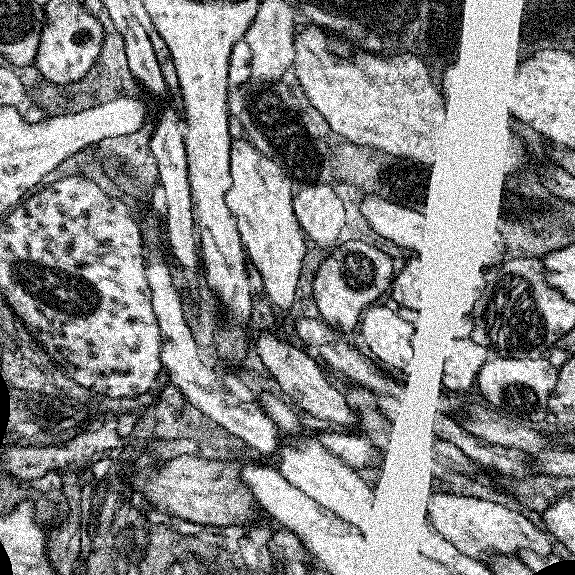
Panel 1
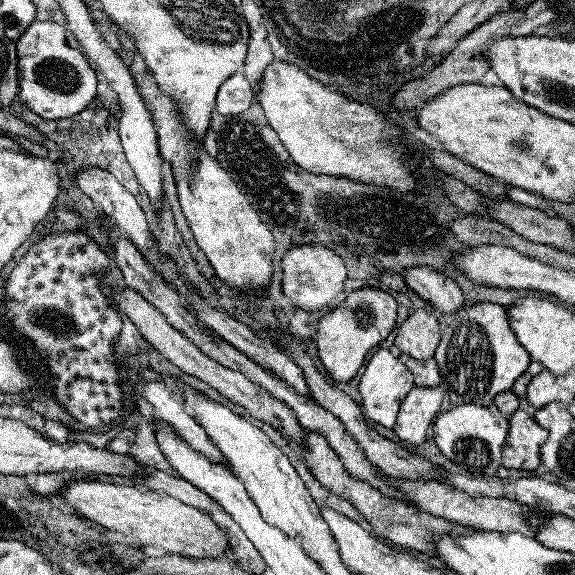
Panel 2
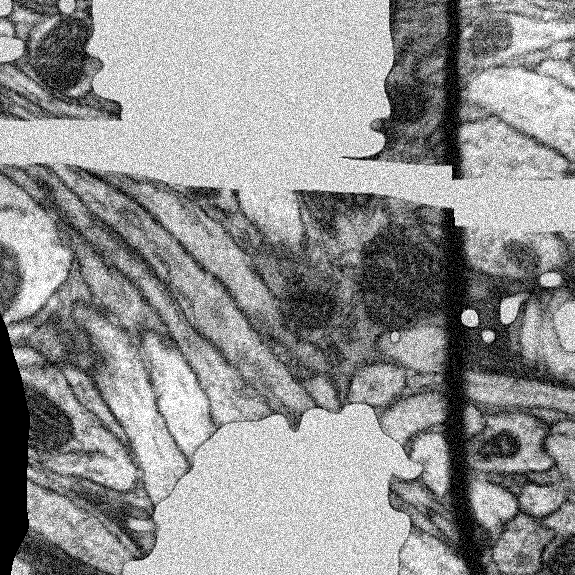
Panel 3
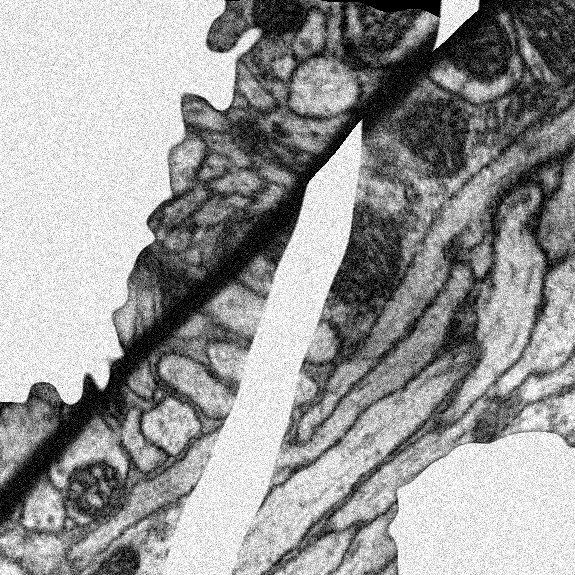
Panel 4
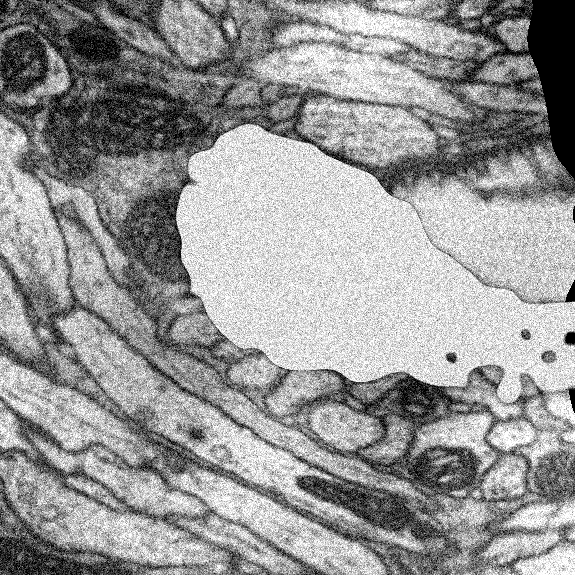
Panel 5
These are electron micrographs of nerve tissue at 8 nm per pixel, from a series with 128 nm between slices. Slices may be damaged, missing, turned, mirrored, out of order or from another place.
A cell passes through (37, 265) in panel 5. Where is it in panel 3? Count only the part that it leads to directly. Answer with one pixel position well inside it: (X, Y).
(182, 403)

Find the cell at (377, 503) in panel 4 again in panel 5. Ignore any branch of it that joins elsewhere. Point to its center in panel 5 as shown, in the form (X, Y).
(76, 421)

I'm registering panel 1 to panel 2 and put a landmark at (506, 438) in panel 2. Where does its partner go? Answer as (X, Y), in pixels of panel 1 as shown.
(557, 384)

